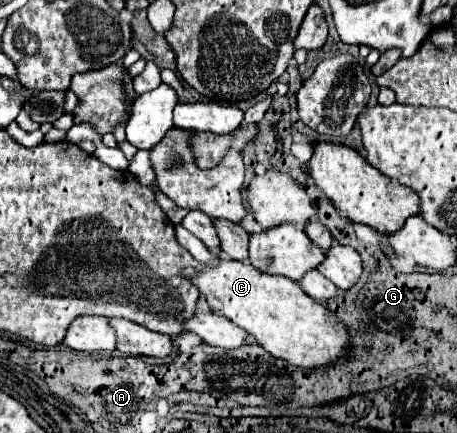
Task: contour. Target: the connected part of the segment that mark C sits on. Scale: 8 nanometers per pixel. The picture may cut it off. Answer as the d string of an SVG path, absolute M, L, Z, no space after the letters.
M218 259L218 265L202 265L200 269L186 267L182 271L182 275L206 297L208 307L214 313L228 317L252 335L268 353L286 359L296 367L320 367L344 355L344 349L350 343L346 327L332 311L324 309L322 303L308 297L296 281L266 275L248 261Z

